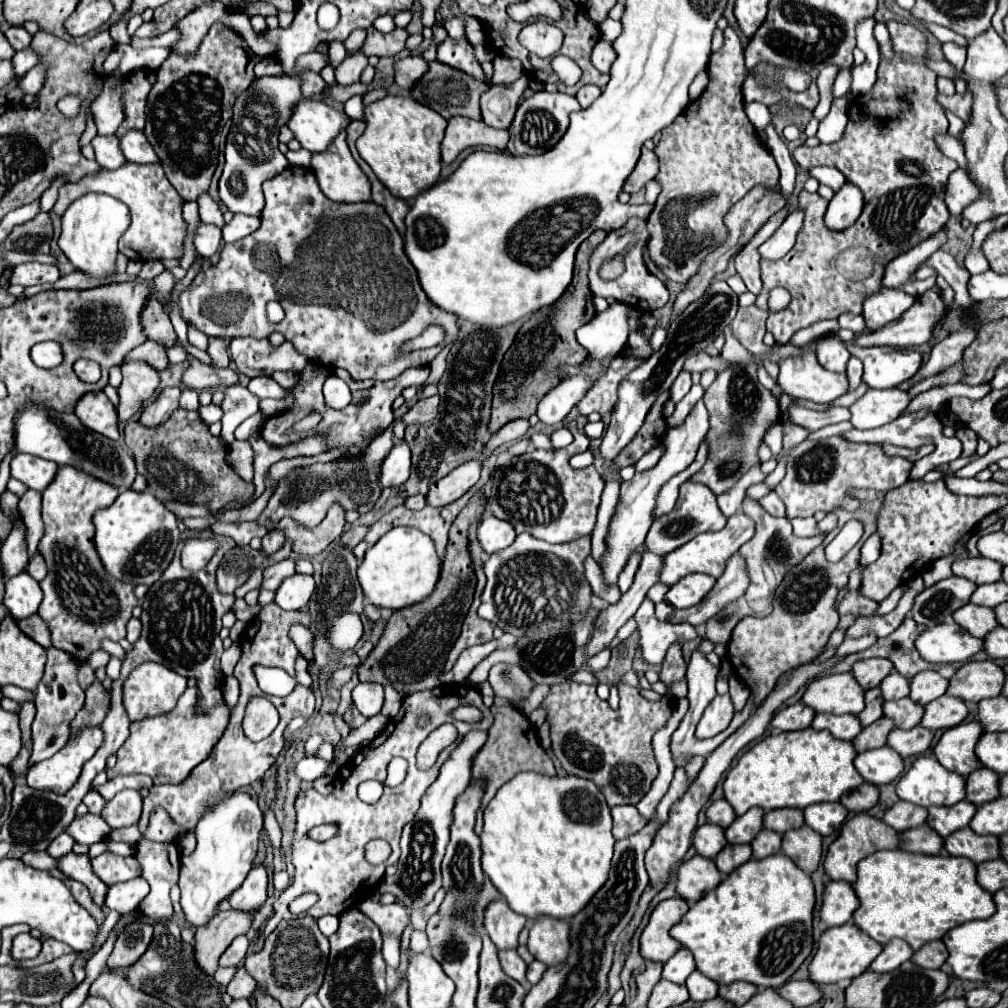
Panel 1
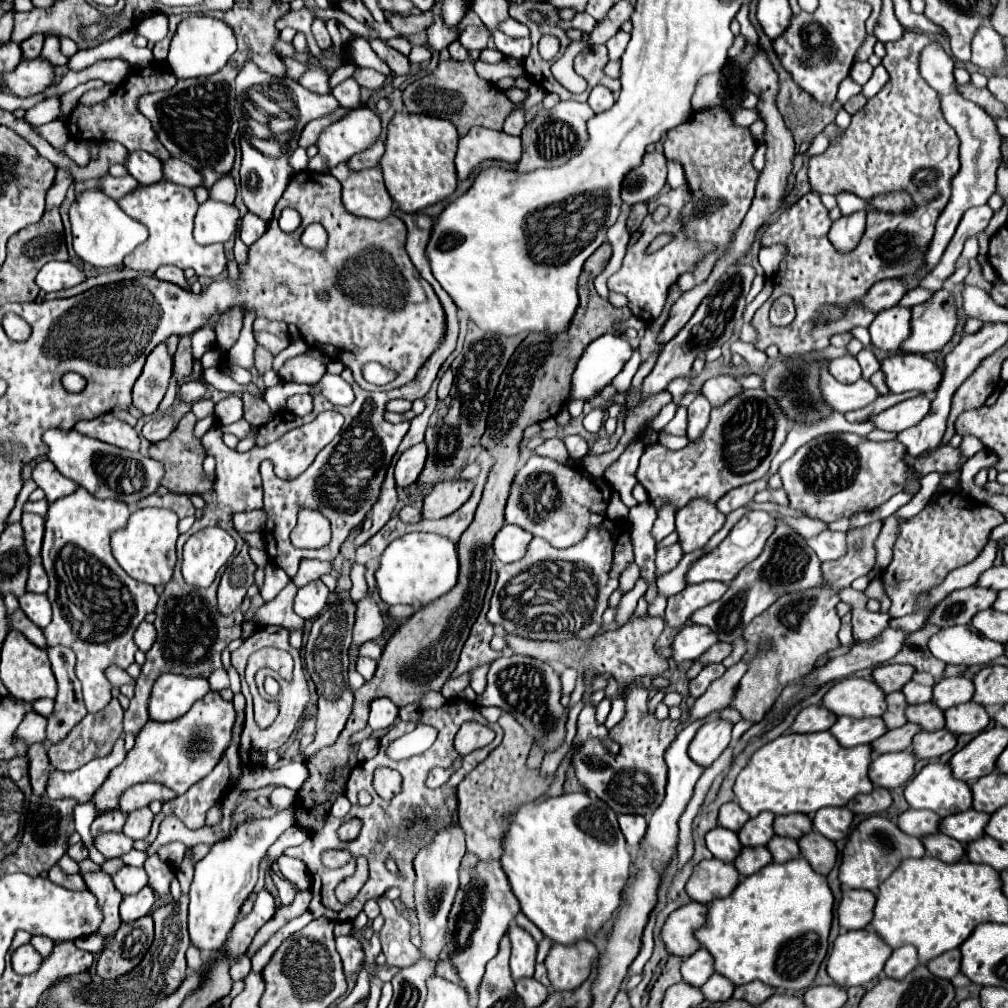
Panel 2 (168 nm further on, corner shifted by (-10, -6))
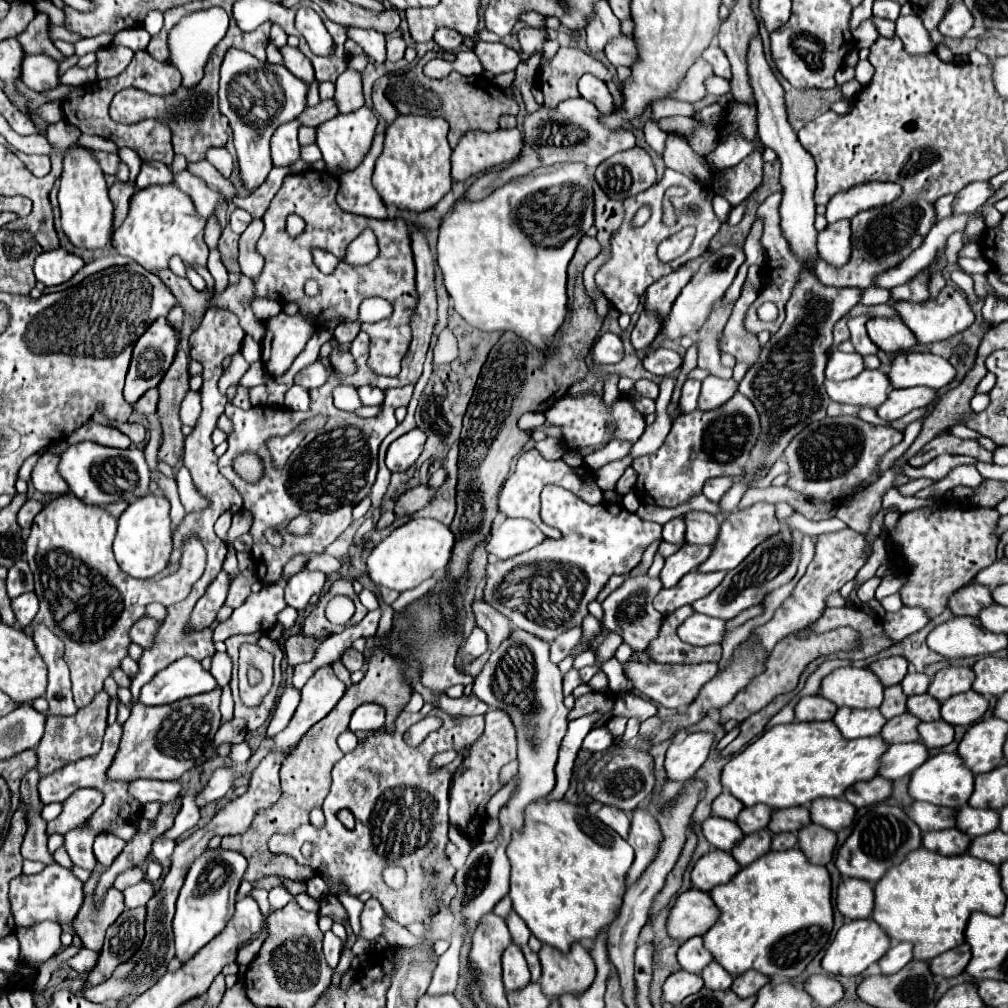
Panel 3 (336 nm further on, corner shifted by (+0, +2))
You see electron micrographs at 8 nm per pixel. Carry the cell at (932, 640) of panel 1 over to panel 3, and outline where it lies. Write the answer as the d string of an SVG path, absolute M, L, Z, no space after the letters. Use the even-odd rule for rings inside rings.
M955 616L929 632L927 646L945 658L985 656L1007 648L1007 636L981 628L977 618Z

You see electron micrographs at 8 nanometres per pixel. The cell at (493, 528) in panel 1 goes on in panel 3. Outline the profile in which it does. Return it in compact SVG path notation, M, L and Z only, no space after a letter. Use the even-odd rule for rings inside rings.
M505 518L499 526L491 530L485 550L501 560L521 554L533 546L537 546L545 534L535 528L531 520L525 518Z

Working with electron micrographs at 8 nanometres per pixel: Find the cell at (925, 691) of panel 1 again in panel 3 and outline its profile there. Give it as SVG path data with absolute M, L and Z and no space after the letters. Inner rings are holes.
M943 668L935 674L929 684L929 694L939 702L971 690L973 670L971 668Z

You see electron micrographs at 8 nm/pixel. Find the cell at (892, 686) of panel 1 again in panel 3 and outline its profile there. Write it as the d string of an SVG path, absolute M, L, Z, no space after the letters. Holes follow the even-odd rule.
M909 672L903 680L901 680L901 688L905 692L905 696L915 696L915 694L925 694L929 686L929 678L927 674L921 672Z

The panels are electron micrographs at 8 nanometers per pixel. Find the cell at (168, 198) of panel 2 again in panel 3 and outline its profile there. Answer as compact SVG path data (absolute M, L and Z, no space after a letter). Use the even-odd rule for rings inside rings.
M173 182L155 184L137 190L131 196L127 218L113 234L113 248L121 256L133 258L149 272L167 268L169 258L175 254L181 256L183 262L205 266L209 250L203 242L203 230L205 230L205 222L203 218L199 218L191 198L185 192L181 192Z

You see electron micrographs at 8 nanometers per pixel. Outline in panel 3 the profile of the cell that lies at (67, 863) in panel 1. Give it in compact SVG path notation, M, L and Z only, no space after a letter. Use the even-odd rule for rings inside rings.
M109 888L97 906L85 904L81 914L77 914L77 918L73 920L73 930L81 938L85 948L99 952L105 938L105 930L119 918L123 910L123 894L117 888Z

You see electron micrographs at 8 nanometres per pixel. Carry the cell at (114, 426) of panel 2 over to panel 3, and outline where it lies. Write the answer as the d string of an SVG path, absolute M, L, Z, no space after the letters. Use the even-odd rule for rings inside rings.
M87 420L83 426L79 426L69 438L69 444L75 442L83 442L83 440L91 440L103 446L111 446L111 448L127 448L131 444L131 440L127 440L127 436L123 436L123 432L119 432L115 426L107 426L107 424L97 424L93 420Z

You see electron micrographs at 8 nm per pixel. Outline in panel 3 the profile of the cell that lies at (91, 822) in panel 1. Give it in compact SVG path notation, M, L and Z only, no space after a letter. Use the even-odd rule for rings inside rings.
M99 834L95 838L95 844L93 844L93 852L95 852L95 858L101 866L111 866L113 860L121 854L125 846L125 840L113 836L113 834Z

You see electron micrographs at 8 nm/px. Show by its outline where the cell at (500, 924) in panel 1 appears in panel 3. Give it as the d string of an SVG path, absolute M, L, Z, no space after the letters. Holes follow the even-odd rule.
M511 944L503 952L503 984L507 990L523 988L529 982L529 968L523 952L519 952L517 944Z

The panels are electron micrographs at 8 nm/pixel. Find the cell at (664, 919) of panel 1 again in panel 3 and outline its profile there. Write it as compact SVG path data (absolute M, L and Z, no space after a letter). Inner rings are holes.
M701 890L683 892L667 918L667 932L675 940L689 940L693 936L705 934L719 918L719 910L711 902L711 896Z

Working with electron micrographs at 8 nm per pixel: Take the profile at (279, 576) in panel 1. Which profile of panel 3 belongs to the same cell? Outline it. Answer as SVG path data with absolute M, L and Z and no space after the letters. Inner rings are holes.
M313 554L311 560L307 560L305 564L305 570L321 570L325 572L327 576L329 574L335 574L339 570L339 560L333 558L333 556L327 556L327 554Z

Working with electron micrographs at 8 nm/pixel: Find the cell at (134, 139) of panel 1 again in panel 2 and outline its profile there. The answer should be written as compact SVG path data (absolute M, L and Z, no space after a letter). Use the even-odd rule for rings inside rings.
M179 158L163 162L163 168L165 168L165 178L175 182L175 184L181 184L181 186L187 186L187 188L197 188L197 186L203 184L201 172L197 172L195 168L191 168L189 164L185 164Z

